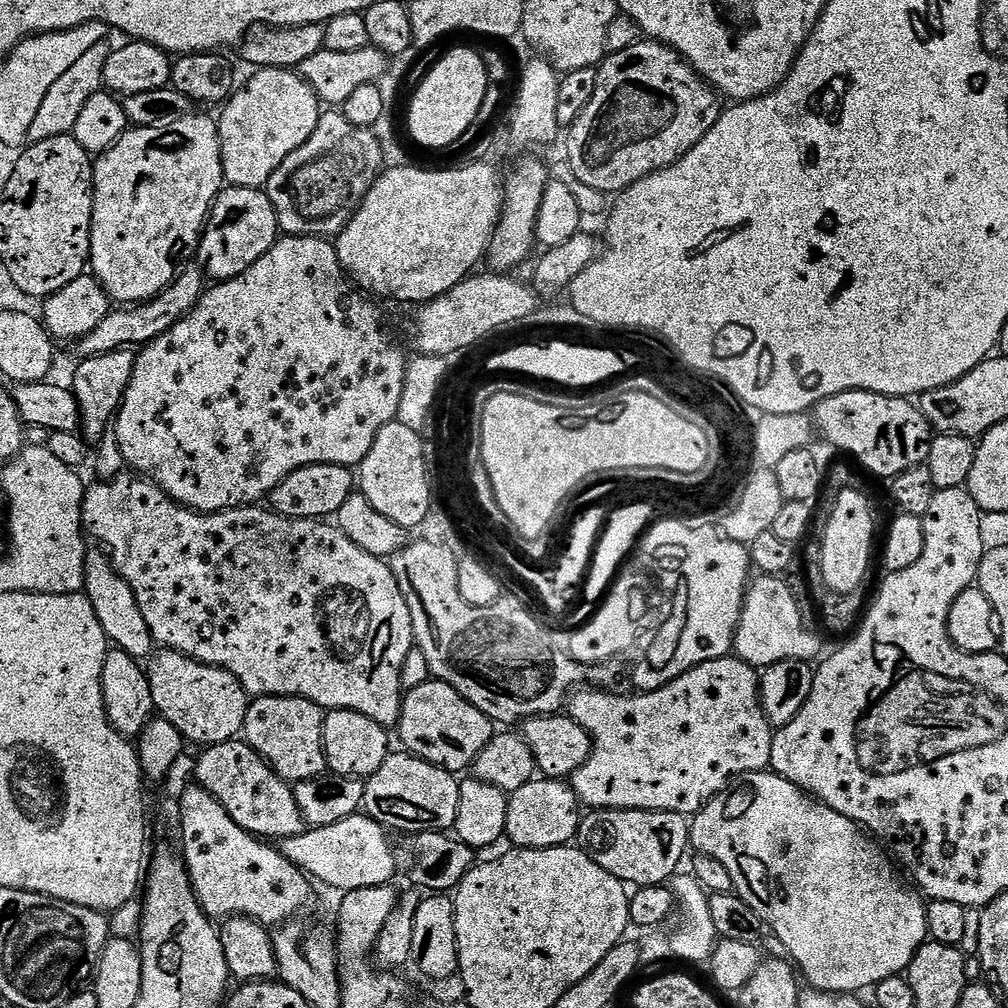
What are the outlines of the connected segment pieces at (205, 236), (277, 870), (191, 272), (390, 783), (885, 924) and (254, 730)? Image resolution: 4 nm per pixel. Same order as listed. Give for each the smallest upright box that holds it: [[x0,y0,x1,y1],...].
[[199,187,277,281],[178,787,313,926],[78,266,206,358],[363,750,460,833],[690,770,929,994],[242,696,328,780]]

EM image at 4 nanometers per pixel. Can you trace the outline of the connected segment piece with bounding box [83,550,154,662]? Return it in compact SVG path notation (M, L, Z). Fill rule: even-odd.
M104 550L89 551L84 566L84 590L90 606L94 606L94 614L98 614L98 622L102 622L102 630L109 641L117 649L125 651L132 659L144 662L153 655L154 641L150 634L150 626L146 626L146 618L142 618L142 610L134 598L134 590L124 578L116 572L109 553Z

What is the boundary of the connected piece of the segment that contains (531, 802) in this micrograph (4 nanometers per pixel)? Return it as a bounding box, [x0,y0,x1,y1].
[504,778,582,848]

